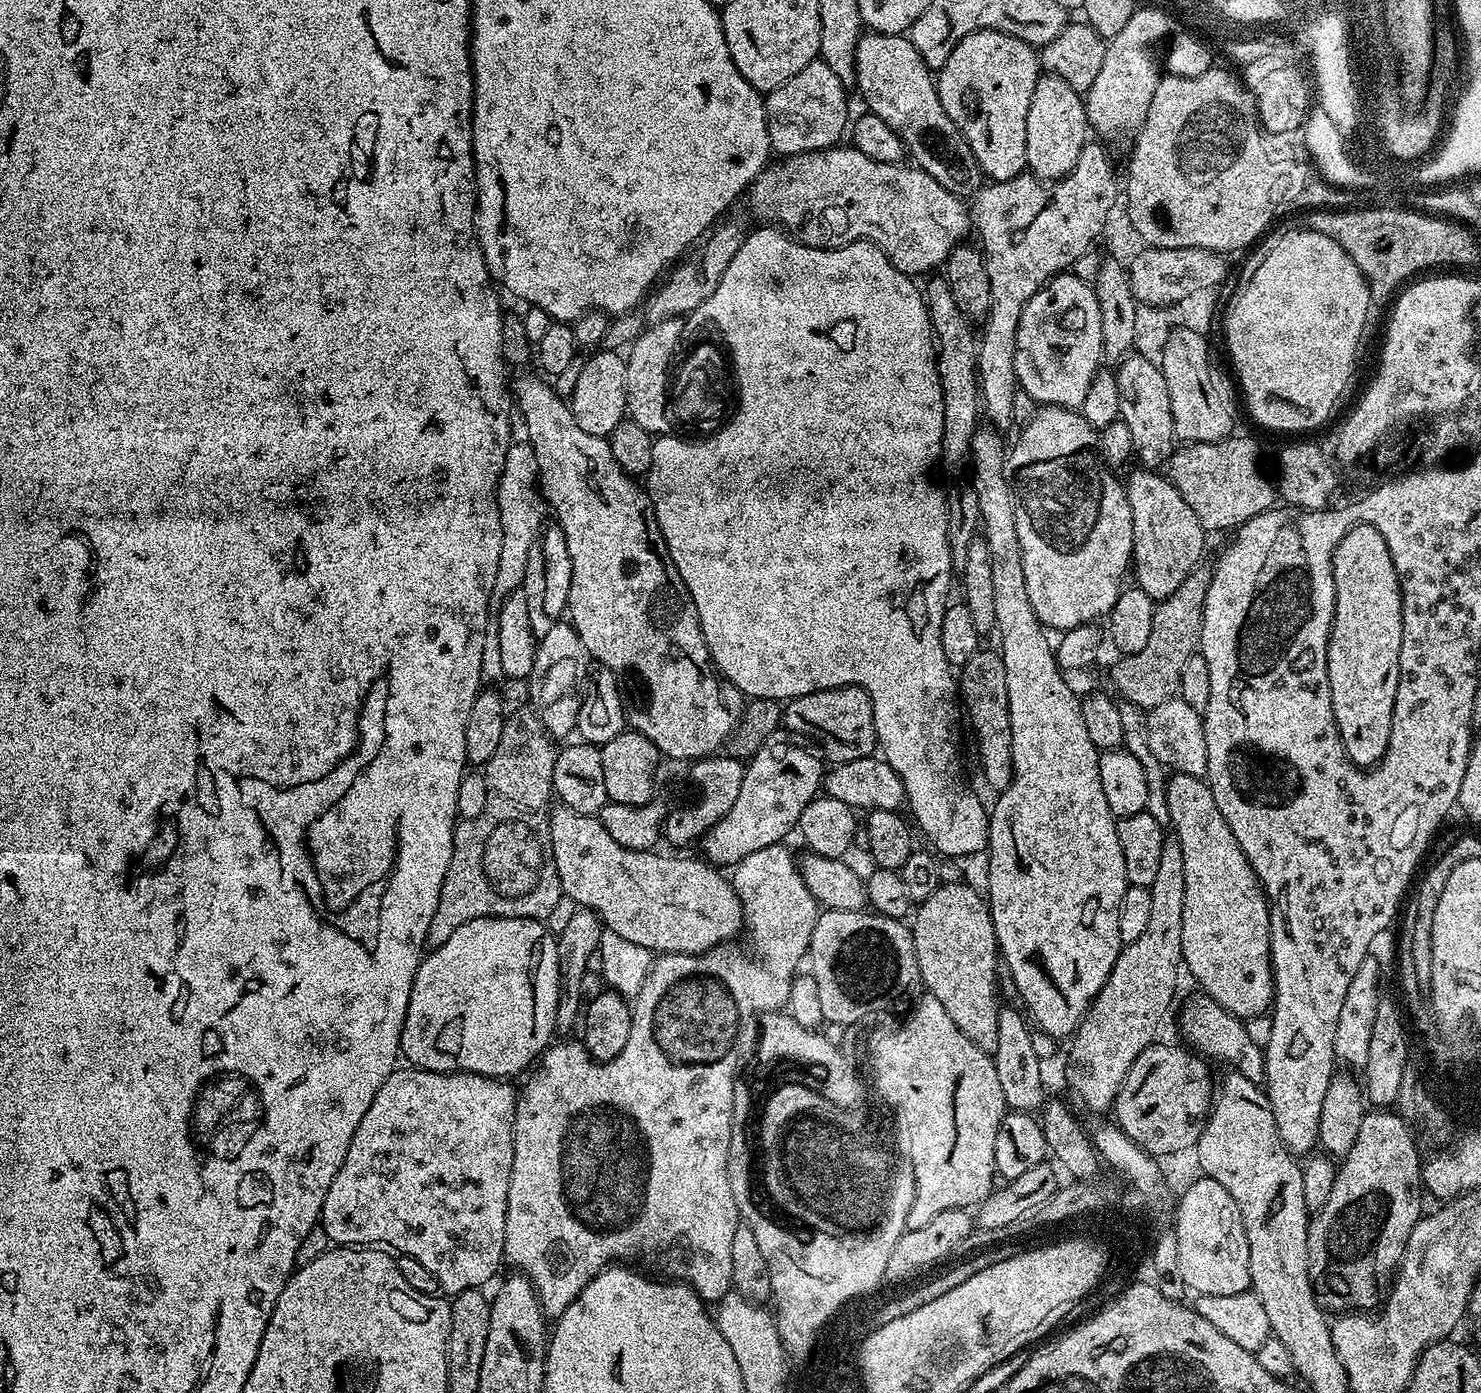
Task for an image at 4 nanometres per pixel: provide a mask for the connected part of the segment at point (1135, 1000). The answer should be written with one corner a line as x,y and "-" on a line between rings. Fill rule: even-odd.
1165,835
1164,845
1162,846
1162,859
1158,866
1158,871
1154,878
1154,882
1147,888
1150,894
1150,918
1146,925
1146,930
1142,930
1139,938
1134,938
1134,942
1123,945
1120,949
1120,956
1114,962
1114,970
1110,970
1110,978
1106,978
1106,982
1102,986
1102,990
1092,999
1092,1003
1088,1005
1088,1014
1081,1020
1080,1025
1076,1027
1075,1032
1070,1037
1072,1045
1068,1048
1068,1065
1064,1068
1064,1076
1068,1079
1070,1087
1076,1091
1076,1096
1089,1108
1092,1112
1104,1112
1113,1107
1116,1103
1116,1095
1122,1086
1122,1082
1126,1078
1126,1074
1130,1074
1130,1066
1134,1066
1134,1058
1138,1058
1138,1054
1142,1054
1142,1050
1146,1050
1157,1039
1156,1031
1160,1028
1160,1023
1164,1020
1164,1015
1168,1012
1168,1007
1172,1004
1172,999
1176,996
1176,983
1180,980
1180,972
1182,976
1182,902
1186,902
1186,862
1182,862
1182,846
1176,840
1175,835

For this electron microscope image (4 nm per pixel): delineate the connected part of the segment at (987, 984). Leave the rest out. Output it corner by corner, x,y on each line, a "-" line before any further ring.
946,882
930,898
921,901
917,910
911,925
912,940
915,942
917,965
920,966
927,993
938,998
938,1002
945,1007
946,1014
949,1014
966,1038
985,1052
994,1054
998,1046
1000,1002
996,992
996,970
1000,968
1000,955
987,899
966,884

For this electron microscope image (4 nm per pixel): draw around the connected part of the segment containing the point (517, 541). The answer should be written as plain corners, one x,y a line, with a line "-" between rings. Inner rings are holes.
527,442
509,444
504,469
500,475
500,484
496,488
498,514
502,518
502,558
498,558
495,591
497,597
503,598
523,585
530,550
537,547
542,529
545,527
546,508
538,487
539,478
538,458
534,458
534,450
529,444

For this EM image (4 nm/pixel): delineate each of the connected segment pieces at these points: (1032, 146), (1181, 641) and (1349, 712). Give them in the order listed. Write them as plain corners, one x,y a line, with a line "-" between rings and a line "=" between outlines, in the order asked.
1041,74
1036,80
1034,94
1030,98
1030,114
1026,114
1026,162
1027,171
1037,180
1051,182
1069,176
1080,157
1080,151
1089,143
1088,109
1083,95
1067,84
1062,78
=
1198,566
1174,590
1174,594
1159,601
1154,610
1154,622
1150,622
1151,633
1146,646
1137,653
1121,655
1112,668
1112,684
1124,695
1129,704
1145,710
1156,708
1162,702
1173,699
1180,687
1182,666
1197,655
1204,621
1206,594
1210,590
1213,569
=
1353,524
1343,538
1338,542
1336,553
1332,555
1332,573
1334,574
1334,586
1336,587
1336,613
1332,623
1332,632
1328,635
1328,681
1330,682
1330,698
1334,718
1338,726
1338,734
1342,738
1342,746
1346,754
1358,767
1369,769
1380,763
1390,746
1390,734
1394,722
1394,702
1398,694
1398,678
1400,677
1400,655
1402,654
1402,634
1404,633
1404,603
1400,597
1400,579
1396,573
1396,567
1392,561
1390,550
1386,546
1386,538
1376,529
1375,524

